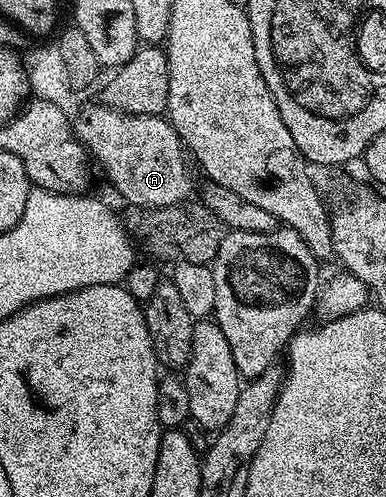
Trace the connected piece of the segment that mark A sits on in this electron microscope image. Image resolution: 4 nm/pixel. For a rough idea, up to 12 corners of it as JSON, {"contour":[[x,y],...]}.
{"contour":[[105,104],[73,137],[128,207],[186,203],[179,133]]}

